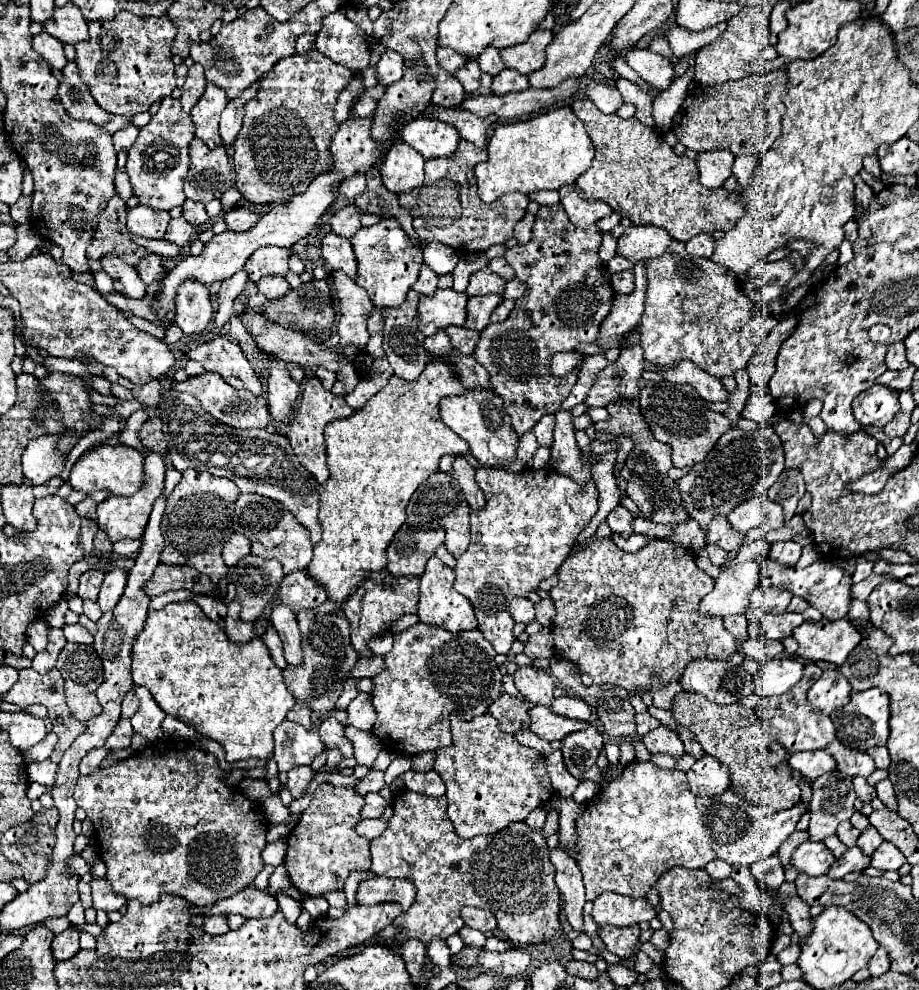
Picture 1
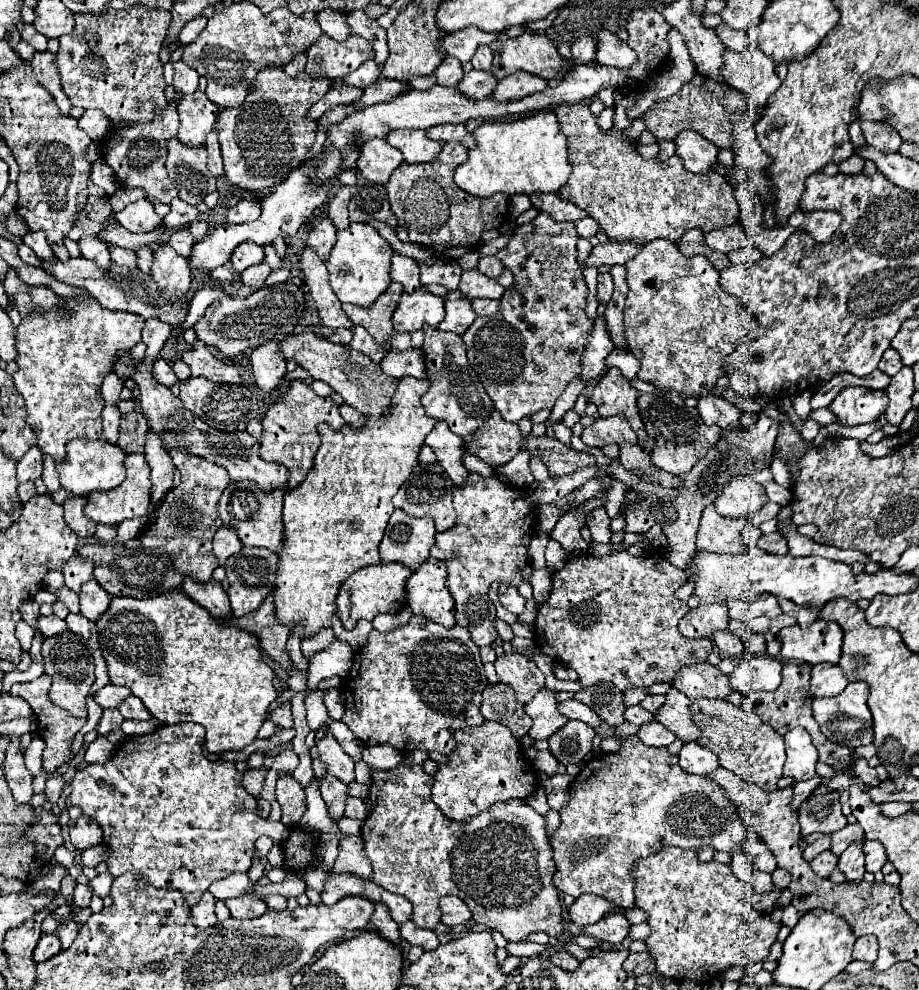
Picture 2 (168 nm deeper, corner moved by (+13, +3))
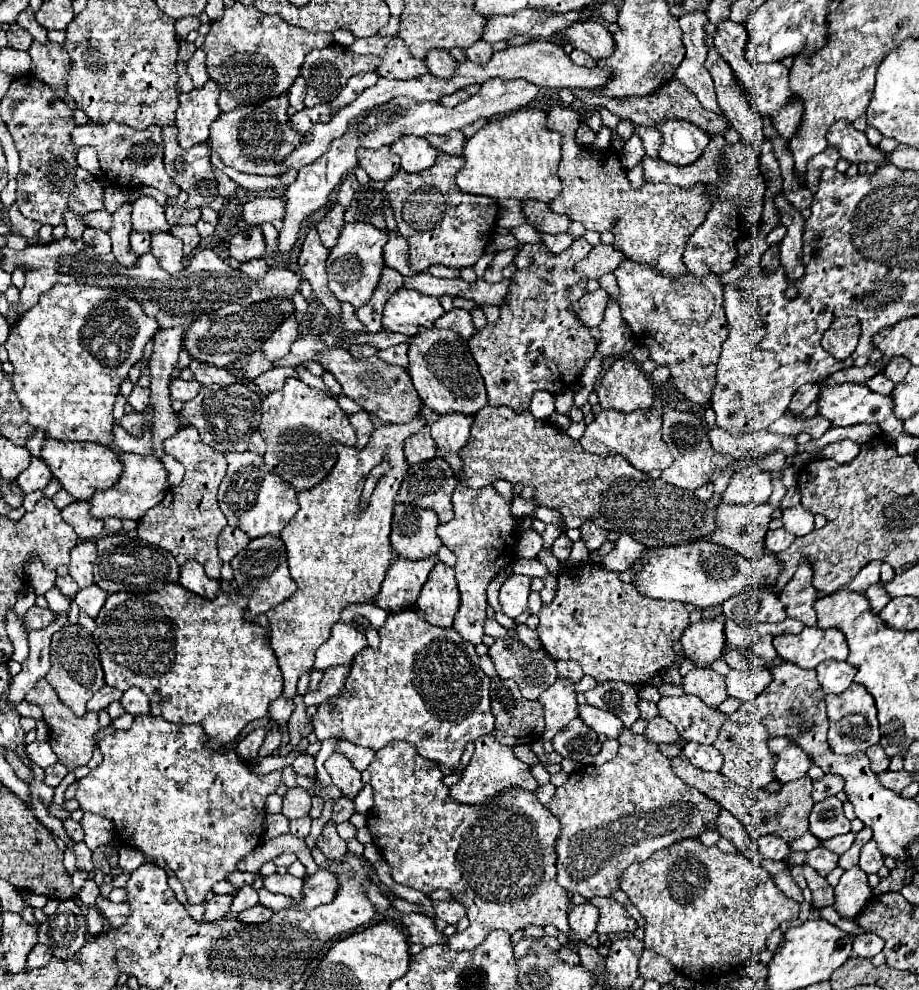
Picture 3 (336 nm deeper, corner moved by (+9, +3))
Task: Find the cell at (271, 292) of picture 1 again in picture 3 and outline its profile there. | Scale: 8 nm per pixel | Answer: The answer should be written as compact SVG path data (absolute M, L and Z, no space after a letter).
M263 257L261 259L251 259L247 263L241 263L241 271L245 275L249 275L251 279L263 277L263 273L267 273L267 269L269 269L269 265L267 265L267 261Z

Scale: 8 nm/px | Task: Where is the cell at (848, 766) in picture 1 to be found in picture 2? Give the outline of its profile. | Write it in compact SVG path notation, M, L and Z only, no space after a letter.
M853 755L853 757L855 757L855 761L853 761L849 773L855 775L855 777L857 777L859 781L863 781L865 785L877 785L877 783L879 783L879 777L877 777L875 769L869 767L863 757L857 757L857 755Z

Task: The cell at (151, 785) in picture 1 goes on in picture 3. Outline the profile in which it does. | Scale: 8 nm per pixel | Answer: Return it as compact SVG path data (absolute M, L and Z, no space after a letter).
M151 713L137 715L133 725L127 731L115 729L113 735L107 735L103 741L99 741L97 747L99 747L99 751L103 755L103 763L97 769L93 769L87 777L77 781L77 795L75 795L75 799L79 801L83 811L99 813L99 815L103 815L103 817L107 817L107 819L111 819L115 823L115 829L117 829L117 835L119 835L121 843L141 849L151 859L163 859L169 865L169 869L175 871L175 875L183 883L185 893L189 897L189 903L203 903L205 895L209 893L209 889L217 881L223 881L229 873L233 873L235 865L257 847L257 843L261 841L261 835L263 835L263 821L265 821L263 805L265 805L265 797L269 793L275 793L275 789L281 785L281 771L271 771L267 775L259 775L233 749L231 751L225 751L223 747L211 749L211 747L207 747L207 743L209 743L209 739L207 739L207 735L205 735L201 725L171 725L163 717L155 717Z

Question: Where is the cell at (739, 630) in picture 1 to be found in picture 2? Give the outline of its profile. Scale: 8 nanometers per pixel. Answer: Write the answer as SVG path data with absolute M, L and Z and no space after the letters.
M723 629L723 631L715 631L713 633L713 643L719 651L719 655L739 655L743 653L743 643L737 635L733 635L729 629Z

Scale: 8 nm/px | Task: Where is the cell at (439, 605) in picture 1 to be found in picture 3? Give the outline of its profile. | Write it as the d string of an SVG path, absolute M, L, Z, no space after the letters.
M437 563L421 589L417 607L431 625L451 627L459 603L461 599L455 583L455 569L447 567L445 563Z

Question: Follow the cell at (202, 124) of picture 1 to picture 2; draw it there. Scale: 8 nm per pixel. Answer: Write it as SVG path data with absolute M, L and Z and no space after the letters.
M201 77L197 91L193 95L179 99L177 109L179 109L181 127L177 139L187 147L201 147L219 115L219 107L213 105L213 101L209 101L205 95L205 83L207 79Z

